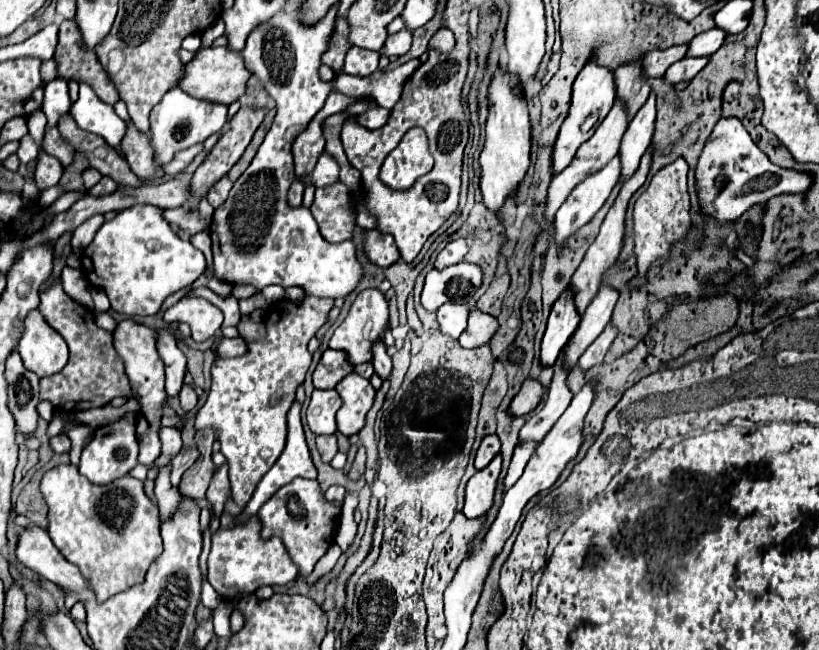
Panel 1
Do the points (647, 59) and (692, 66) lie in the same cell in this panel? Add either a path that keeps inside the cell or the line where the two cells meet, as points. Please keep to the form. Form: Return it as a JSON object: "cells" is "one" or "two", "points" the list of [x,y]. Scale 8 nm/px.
{"cells":"two","points":[[664,77],[666,70],[672,64],[675,64],[676,62],[678,62],[678,60],[681,60],[685,57]]}

